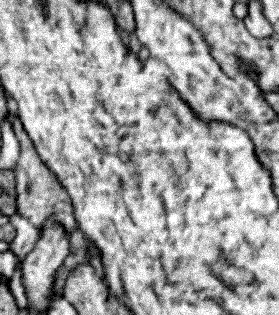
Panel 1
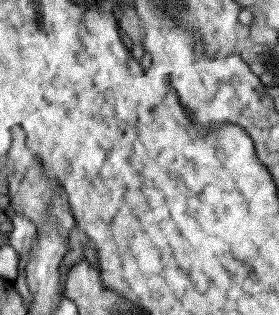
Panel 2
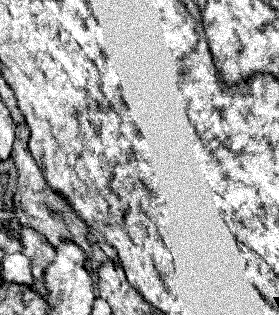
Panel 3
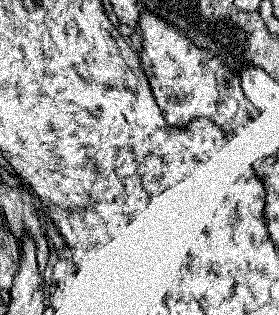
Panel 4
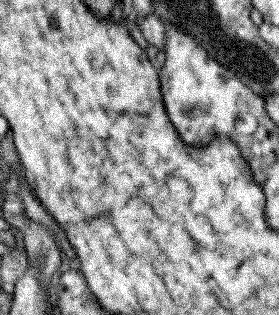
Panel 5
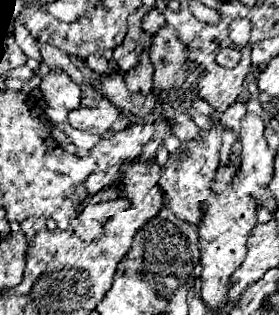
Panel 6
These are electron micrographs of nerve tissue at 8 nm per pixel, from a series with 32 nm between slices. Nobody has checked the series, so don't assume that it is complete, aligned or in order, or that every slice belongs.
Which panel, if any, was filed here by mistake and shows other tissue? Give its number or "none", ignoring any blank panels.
6

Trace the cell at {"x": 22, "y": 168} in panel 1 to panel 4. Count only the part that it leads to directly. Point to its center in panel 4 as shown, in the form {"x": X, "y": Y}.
{"x": 17, "y": 204}

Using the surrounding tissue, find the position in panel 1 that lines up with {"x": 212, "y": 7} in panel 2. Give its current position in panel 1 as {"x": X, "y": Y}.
{"x": 207, "y": 0}

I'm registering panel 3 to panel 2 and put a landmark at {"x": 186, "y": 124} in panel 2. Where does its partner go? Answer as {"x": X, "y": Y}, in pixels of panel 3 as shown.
{"x": 216, "y": 73}

